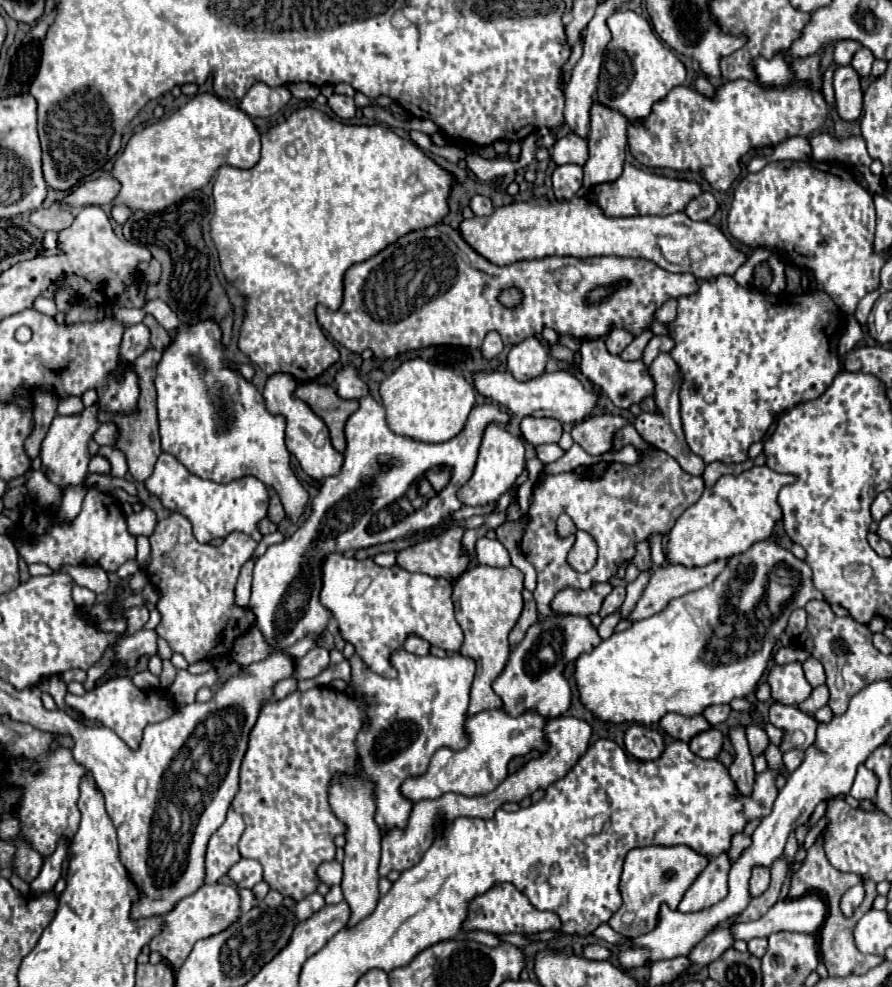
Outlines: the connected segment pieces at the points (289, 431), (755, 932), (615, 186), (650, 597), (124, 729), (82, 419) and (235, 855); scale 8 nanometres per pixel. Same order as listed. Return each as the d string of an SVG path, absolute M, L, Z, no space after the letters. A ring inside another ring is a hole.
M276 373L276 375L268 377L266 387L262 391L266 409L272 415L282 415L286 419L286 449L298 459L304 473L310 475L312 479L332 477L342 467L342 453L338 453L332 447L330 433L328 433L328 427L324 425L324 421L320 417L316 417L316 413L312 413L312 409L304 401L294 399L290 395L290 393L294 393L294 389L296 389L296 381L290 375Z
M808 893L798 899L782 899L758 921L738 923L732 927L736 939L750 941L754 937L768 937L780 931L796 933L816 933L824 919L828 907L820 893Z
M626 163L624 173L614 183L596 185L590 189L590 199L602 207L602 211L610 217L626 217L626 215L670 215L676 211L684 211L690 199L698 197L702 193L700 185L696 181L686 179L672 179L656 173L648 173L642 169L636 169L634 165Z
M714 561L706 567L658 567L654 569L642 597L638 599L636 607L626 617L628 621L640 621L654 613L660 613L670 599L682 597L688 591L702 589L710 585L716 575L724 569L728 561Z
M128 677L110 679L104 685L84 693L84 697L76 697L72 693L66 693L64 701L68 707L82 711L82 715L86 719L98 719L104 727L114 727L116 735L120 735L120 739L130 749L138 749L138 745L142 741L142 731L148 723L164 721L176 711L176 705L170 697L164 697L158 691L142 691Z
M94 405L94 407L86 407L80 415L72 415L72 417L60 417L60 415L58 415L58 417L52 421L46 439L42 441L42 449L40 449L42 469L44 469L46 477L48 477L60 491L64 491L66 487L82 485L82 483L86 481L88 463L90 463L88 441L92 439L94 431L98 429L98 421L96 421L96 413L98 413L98 411L100 411L100 407Z
M230 809L224 825L210 837L206 851L206 883L216 883L228 869L240 861L238 841L244 833L244 819Z

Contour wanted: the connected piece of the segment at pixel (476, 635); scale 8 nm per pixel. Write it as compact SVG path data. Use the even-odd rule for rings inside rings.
M477 565L468 568L454 585L454 615L464 633L464 641L460 647L460 655L474 659L476 677L470 689L470 705L468 715L480 713L484 709L502 707L500 697L492 689L492 681L504 671L504 665L510 655L508 633L522 613L522 589L524 575L516 567L490 567Z

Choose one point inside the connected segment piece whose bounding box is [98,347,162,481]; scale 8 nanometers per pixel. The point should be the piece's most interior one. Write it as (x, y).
(139, 439)

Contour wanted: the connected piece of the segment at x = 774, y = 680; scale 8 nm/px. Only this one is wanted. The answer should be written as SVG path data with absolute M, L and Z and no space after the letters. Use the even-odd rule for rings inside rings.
M800 661L772 667L768 683L772 687L772 699L784 705L798 705L812 693L812 685L806 681Z

